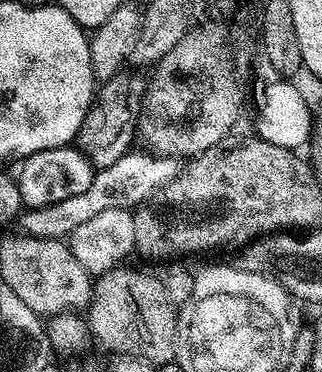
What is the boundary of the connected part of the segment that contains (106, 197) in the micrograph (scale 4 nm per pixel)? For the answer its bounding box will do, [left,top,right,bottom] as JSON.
[17,150,179,240]

